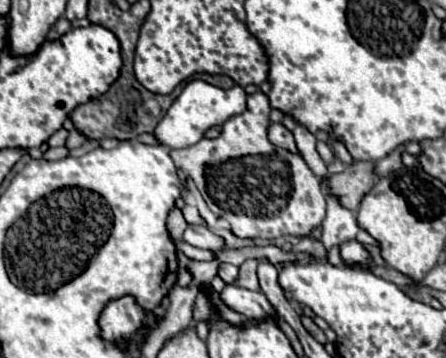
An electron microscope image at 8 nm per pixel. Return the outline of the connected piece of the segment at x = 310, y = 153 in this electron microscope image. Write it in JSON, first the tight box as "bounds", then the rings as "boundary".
{"bounds":[293,126,329,184],"boundary":[[[295,126],[293,130],[293,136],[295,136],[295,144],[297,144],[297,150],[301,152],[303,160],[307,162],[307,166],[313,170],[313,174],[317,178],[321,178],[321,182],[325,184],[325,180],[329,180],[329,172],[327,172],[327,166],[325,162],[321,160],[315,144],[317,144],[317,138],[303,126]]]}

